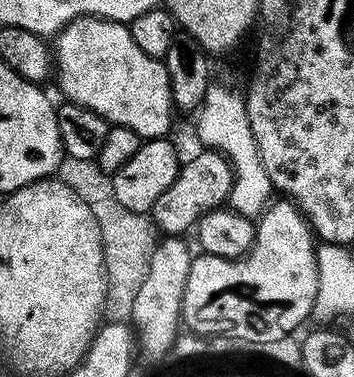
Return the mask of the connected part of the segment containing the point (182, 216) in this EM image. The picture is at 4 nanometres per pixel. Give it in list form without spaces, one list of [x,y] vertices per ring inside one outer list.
[[[202,149],[199,152],[192,159],[188,160],[187,158],[181,164],[179,175],[176,177],[174,183],[171,184],[170,190],[166,191],[154,203],[154,207],[151,208],[151,221],[155,225],[155,228],[165,236],[181,236],[187,234],[186,231],[189,228],[191,230],[197,224],[198,220],[200,220],[201,216],[215,208],[219,208],[229,198],[233,185],[233,173],[227,158],[213,150]]]

